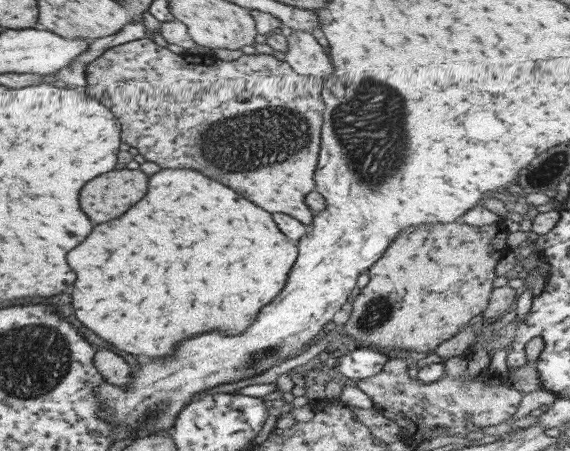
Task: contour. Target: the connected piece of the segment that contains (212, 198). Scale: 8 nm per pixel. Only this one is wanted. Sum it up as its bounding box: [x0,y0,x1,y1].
[65,168,297,360]

